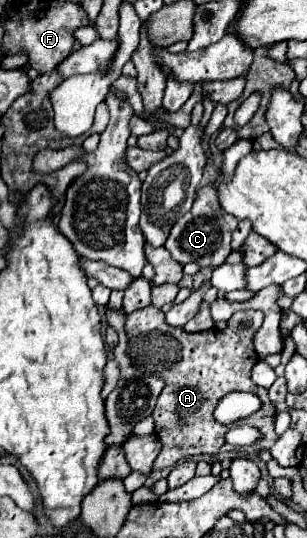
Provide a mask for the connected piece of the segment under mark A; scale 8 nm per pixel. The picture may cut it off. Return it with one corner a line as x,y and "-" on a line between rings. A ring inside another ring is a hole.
148,306
146,310
136,310
132,314
126,316
126,332
130,334
130,356
134,358
134,366
142,368
142,370
150,370
152,374
158,374
160,378
164,378
166,386
162,390
162,394
158,396
158,404
154,408
154,422
156,422
156,436
162,442
162,450
154,462
154,470
162,470
168,466
174,466
178,460
186,460
198,454
220,454
220,452
250,452
254,454
256,450
270,450
274,446
274,442
278,440
278,434
274,432
274,414
276,408
272,406
270,398
268,398
268,390
256,386
250,376
252,376
252,366
258,362
258,354
254,350
254,334
258,332
258,328
262,326
262,312
256,310
240,310
236,312
236,316
230,320
226,330
206,330
206,332
198,332
198,334
188,334
184,328
174,328
170,324
166,324
164,320
164,312
-
242,320
252,320
250,328
240,328
-
234,390
242,390
242,392
252,392
262,400
262,410
250,414
248,418
242,418
242,424
252,424
256,428
260,428
264,432
264,440
252,448
238,448
238,446
230,446
224,440
224,434
230,430
230,426
218,424
214,420
214,408
218,404
220,398
224,398
226,394
234,392

